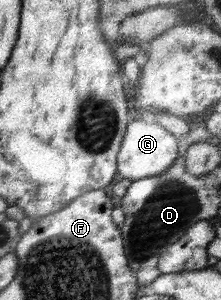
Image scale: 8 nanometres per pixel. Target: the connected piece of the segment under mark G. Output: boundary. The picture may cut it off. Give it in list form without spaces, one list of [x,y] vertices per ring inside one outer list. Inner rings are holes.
[[[143,118],[129,124],[129,130],[121,144],[118,155],[119,173],[121,178],[131,181],[146,179],[147,177],[163,174],[169,170],[179,156],[179,138],[161,124],[152,123]]]

